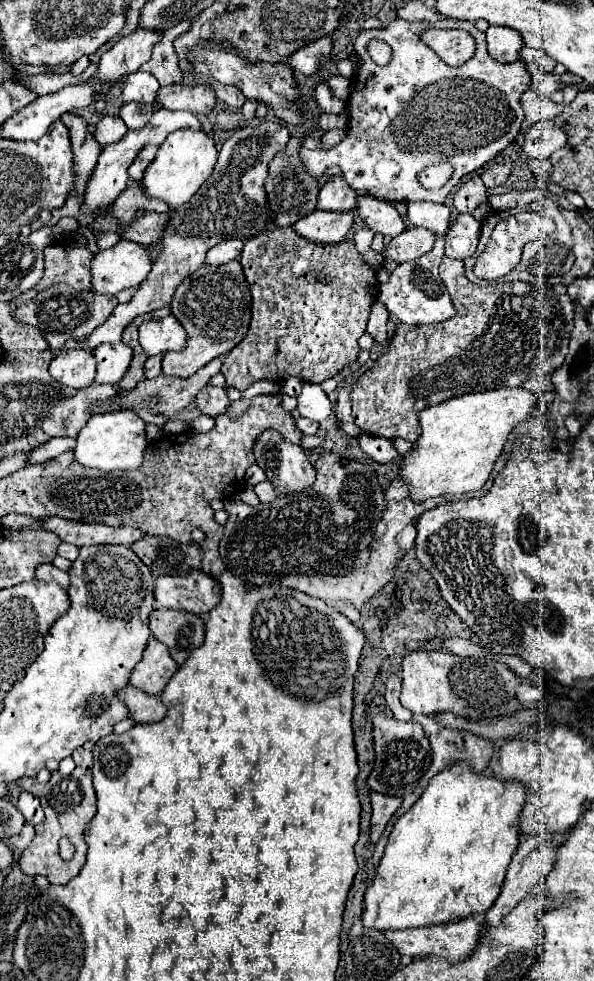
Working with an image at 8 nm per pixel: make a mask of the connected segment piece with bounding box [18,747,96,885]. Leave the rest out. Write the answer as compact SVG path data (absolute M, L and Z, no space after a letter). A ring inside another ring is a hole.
M80 747L72 753L72 759L76 763L76 769L70 775L60 775L58 771L54 771L52 779L46 785L38 783L36 777L22 777L18 781L22 791L30 791L36 797L40 797L42 809L46 813L46 819L40 825L36 825L36 837L32 839L30 847L22 851L18 865L26 875L30 875L30 877L44 875L52 885L66 885L84 867L84 863L86 863L84 827L96 815L96 793L94 793L94 787L92 787L94 757L92 757L90 751ZM60 837L68 837L74 843L74 847L76 847L74 859L70 859L70 861L60 859L60 855L58 855L58 839Z

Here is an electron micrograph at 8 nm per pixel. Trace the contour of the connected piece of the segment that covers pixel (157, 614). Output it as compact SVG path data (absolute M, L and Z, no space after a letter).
M156 609L150 617L150 631L158 641L168 645L170 655L178 665L204 643L204 621L190 611Z

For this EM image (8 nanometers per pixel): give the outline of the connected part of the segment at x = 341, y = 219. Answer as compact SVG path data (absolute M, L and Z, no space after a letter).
M314 211L308 217L302 217L294 231L310 241L322 241L322 243L338 243L346 237L354 223L354 213L338 213L338 211Z

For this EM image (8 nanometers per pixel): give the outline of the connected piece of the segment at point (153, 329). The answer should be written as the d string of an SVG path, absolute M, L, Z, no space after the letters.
M174 315L152 319L140 325L140 345L148 355L180 351L186 347L186 331Z

